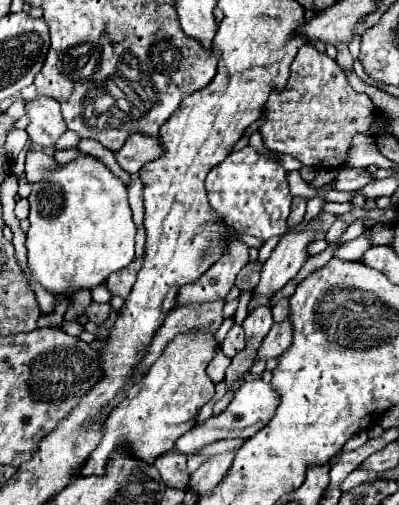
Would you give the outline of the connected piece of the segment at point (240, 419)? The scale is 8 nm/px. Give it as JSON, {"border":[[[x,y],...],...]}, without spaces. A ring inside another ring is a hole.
{"border":[[[253,380],[253,382],[245,382],[235,398],[231,400],[231,404],[225,408],[223,414],[215,416],[215,418],[209,418],[205,424],[201,426],[195,426],[193,430],[189,430],[187,434],[183,434],[177,442],[175,442],[175,450],[183,456],[191,456],[195,454],[197,448],[205,446],[205,444],[211,444],[215,440],[221,440],[221,438],[251,438],[253,434],[257,434],[263,426],[267,426],[267,422],[273,418],[275,410],[279,406],[279,394],[277,390],[273,390],[271,384],[263,382],[263,380]]]}

